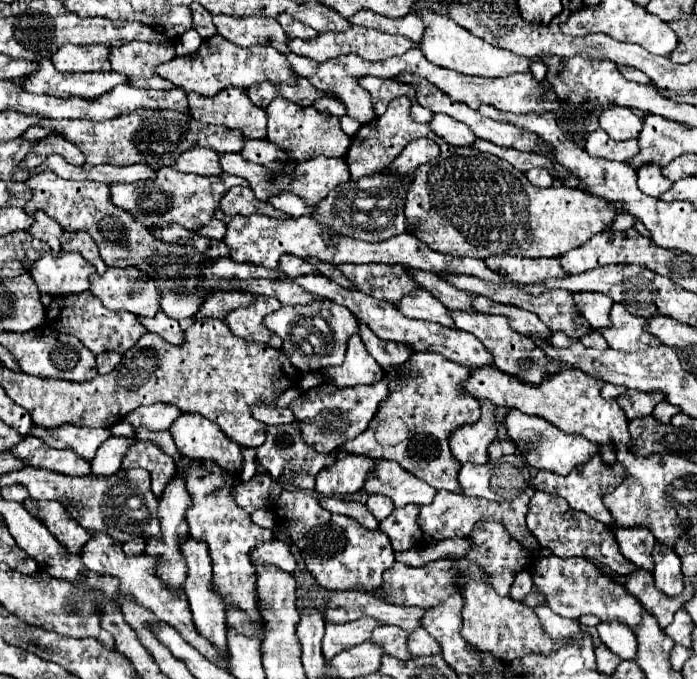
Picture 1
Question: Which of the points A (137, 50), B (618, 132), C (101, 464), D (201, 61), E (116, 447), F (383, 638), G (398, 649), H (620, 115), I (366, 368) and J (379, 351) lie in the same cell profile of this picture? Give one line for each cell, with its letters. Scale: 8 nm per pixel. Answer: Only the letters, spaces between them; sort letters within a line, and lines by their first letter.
A
B H
C E
D
F G
I
J

